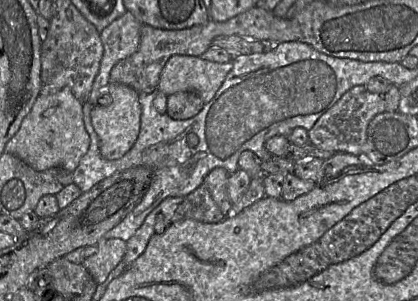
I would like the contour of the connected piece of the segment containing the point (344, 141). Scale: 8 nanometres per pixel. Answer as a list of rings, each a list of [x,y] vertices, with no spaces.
[[[393,84],[386,91],[378,93],[369,91],[366,85],[355,86],[329,108],[308,131],[308,143],[321,150],[346,152],[362,157],[370,121],[380,113],[398,111],[401,99],[401,87],[396,84]]]

